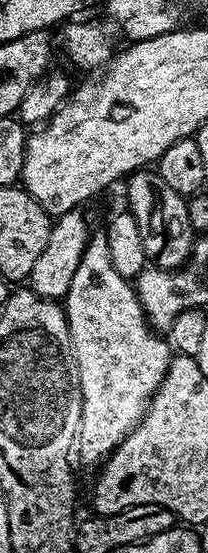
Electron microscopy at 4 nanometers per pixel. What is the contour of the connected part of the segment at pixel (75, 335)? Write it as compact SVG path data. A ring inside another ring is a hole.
M105 234L87 238L80 265L72 273L72 285L66 290L64 310L82 394L76 459L97 468L144 417L150 398L164 381L172 348L161 334L152 333L131 280L116 273Z

